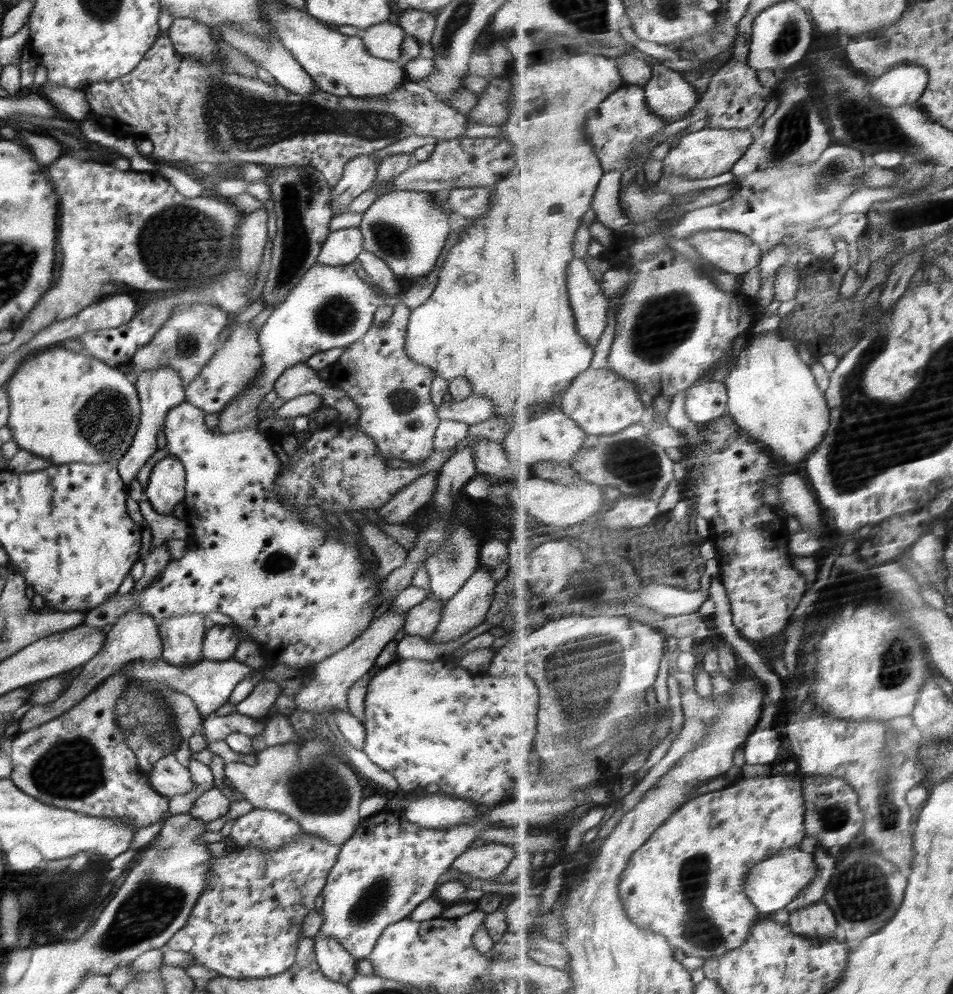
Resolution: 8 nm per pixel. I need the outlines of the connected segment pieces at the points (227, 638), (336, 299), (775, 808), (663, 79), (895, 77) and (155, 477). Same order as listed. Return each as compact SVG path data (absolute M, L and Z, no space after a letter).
M221 624L212 626L205 631L202 647L203 658L213 661L232 659L239 642L238 639L231 626Z
M313 263L260 328L259 343L263 365L261 374L246 390L240 390L238 396L218 413L218 424L213 432L226 435L261 422L258 419L257 406L265 400L264 396L268 392L274 390L274 382L284 370L298 362L306 363L316 352L348 347L357 342L372 327L373 317L380 305L394 307L396 303L402 303L410 312L419 308L428 301L438 277L439 269L436 267L424 277L422 283L416 283L406 291L402 290L394 298L387 295L383 300L372 286L356 274L352 265L330 266Z
M788 774L771 775L769 777L758 775L755 778L746 778L738 781L736 784L730 784L725 789L704 794L698 798L692 799L682 809L662 825L649 842L642 846L641 850L633 857L629 868L626 869L621 882L622 901L625 902L626 911L629 916L637 924L640 924L644 929L656 931L656 933L664 934L670 939L670 943L674 948L681 948L687 956L697 956L706 958L721 957L730 951L740 948L745 945L746 941L753 936L754 927L758 918L760 918L760 910L754 904L753 900L746 894L746 880L750 877L750 872L756 865L762 864L768 858L773 858L780 850L799 847L800 843L808 834L806 834L806 802L804 794L804 782L798 782L794 778L790 778Z
M650 55L648 59L654 64L652 80L644 86L648 108L652 113L662 115L670 122L690 116L702 98L696 86L692 85L684 73L668 68L665 63Z
M918 64L896 65L870 86L874 99L889 108L919 104L930 88L930 69Z
M174 455L158 460L148 480L144 498L160 514L174 514L176 505L183 502L185 494L185 468Z

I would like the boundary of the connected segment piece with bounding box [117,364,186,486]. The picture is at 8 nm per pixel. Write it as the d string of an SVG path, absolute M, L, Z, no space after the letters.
M168 364L157 366L153 370L143 370L138 366L134 367L134 365L129 365L129 367L136 372L135 386L140 400L140 425L138 425L137 432L134 434L130 449L117 462L118 474L126 486L136 479L140 468L158 449L156 436L164 426L166 415L170 412L170 409L183 403L186 398L182 378Z

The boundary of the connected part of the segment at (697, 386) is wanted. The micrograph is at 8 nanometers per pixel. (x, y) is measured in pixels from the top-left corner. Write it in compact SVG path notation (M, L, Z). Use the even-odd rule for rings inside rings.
M698 381L688 391L686 411L697 423L716 421L729 412L729 386L721 381Z

